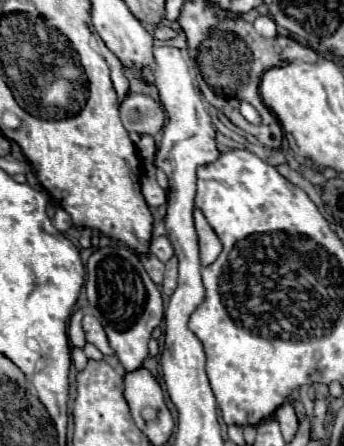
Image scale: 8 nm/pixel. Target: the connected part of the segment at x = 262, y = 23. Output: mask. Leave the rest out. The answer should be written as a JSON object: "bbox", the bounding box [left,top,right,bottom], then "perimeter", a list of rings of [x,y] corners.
{"bbox":[254,16,276,36],"perimeter":[[[258,16],[254,20],[254,28],[262,34],[262,36],[276,36],[276,22],[270,16]]]}

